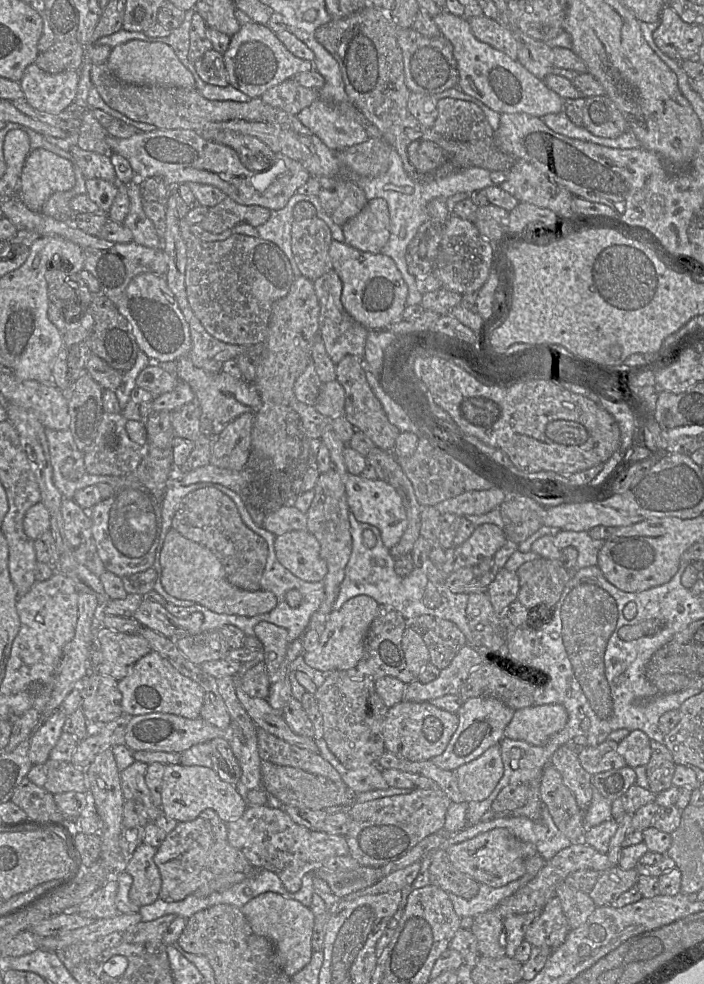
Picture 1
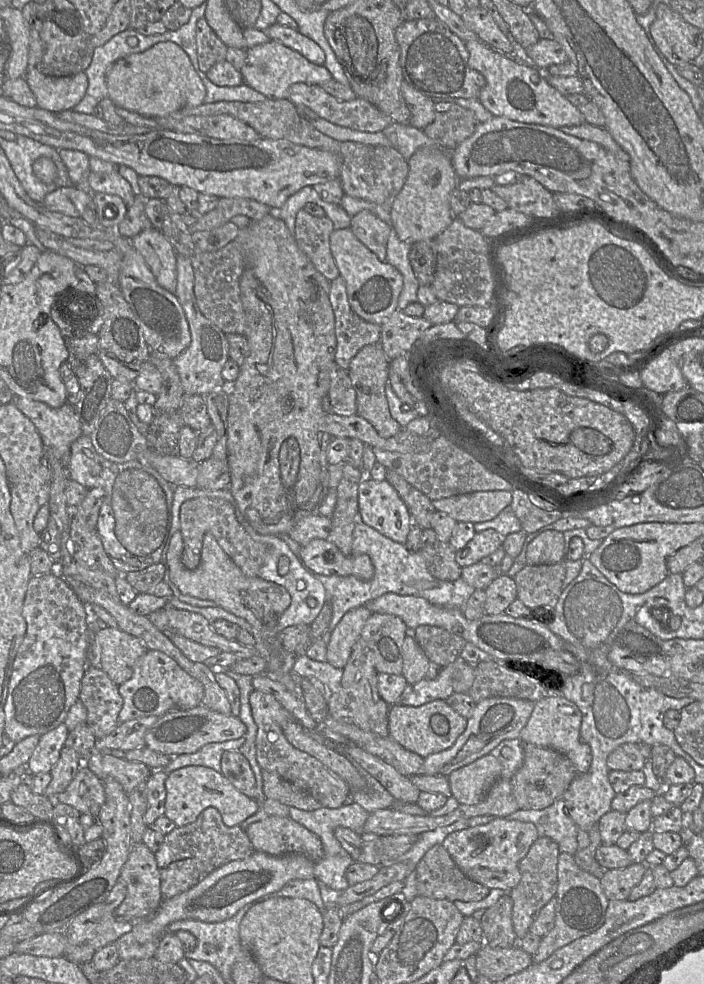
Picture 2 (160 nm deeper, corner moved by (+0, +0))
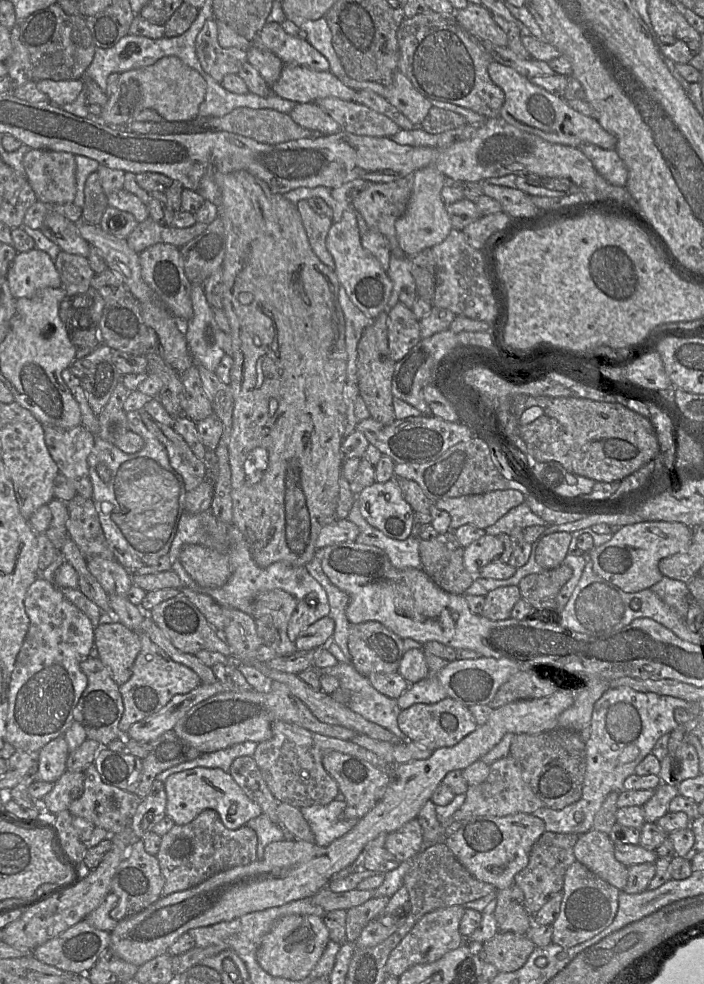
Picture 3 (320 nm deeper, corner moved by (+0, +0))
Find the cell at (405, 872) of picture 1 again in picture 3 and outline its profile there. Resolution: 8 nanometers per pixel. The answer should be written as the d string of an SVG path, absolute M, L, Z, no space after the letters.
M375 897L365 903L347 910L347 941L355 943L364 928L386 907L390 897Z

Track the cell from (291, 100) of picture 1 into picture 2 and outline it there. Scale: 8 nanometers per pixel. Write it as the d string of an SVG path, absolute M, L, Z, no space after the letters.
M296 83L289 87L286 99L295 106L305 105L320 118L359 132L382 132L392 121L377 107L362 98L339 101L318 85Z

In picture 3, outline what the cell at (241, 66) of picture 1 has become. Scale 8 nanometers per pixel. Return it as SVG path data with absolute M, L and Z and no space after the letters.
M284 65L270 92L296 103L315 102L317 99L335 97L353 101L356 91L344 85L328 71L316 71L304 66Z

